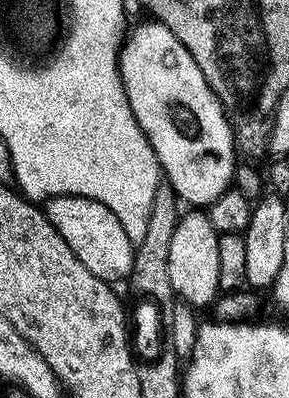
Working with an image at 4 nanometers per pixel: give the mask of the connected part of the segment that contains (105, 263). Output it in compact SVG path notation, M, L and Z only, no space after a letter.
M64 195L47 198L43 202L42 210L49 222L56 227L57 233L68 243L68 247L72 249L73 254L80 259L88 271L107 283L124 281L129 278L134 267L134 243L128 239L123 225L116 219L116 215L108 210L108 207L98 200L88 199L86 196Z

